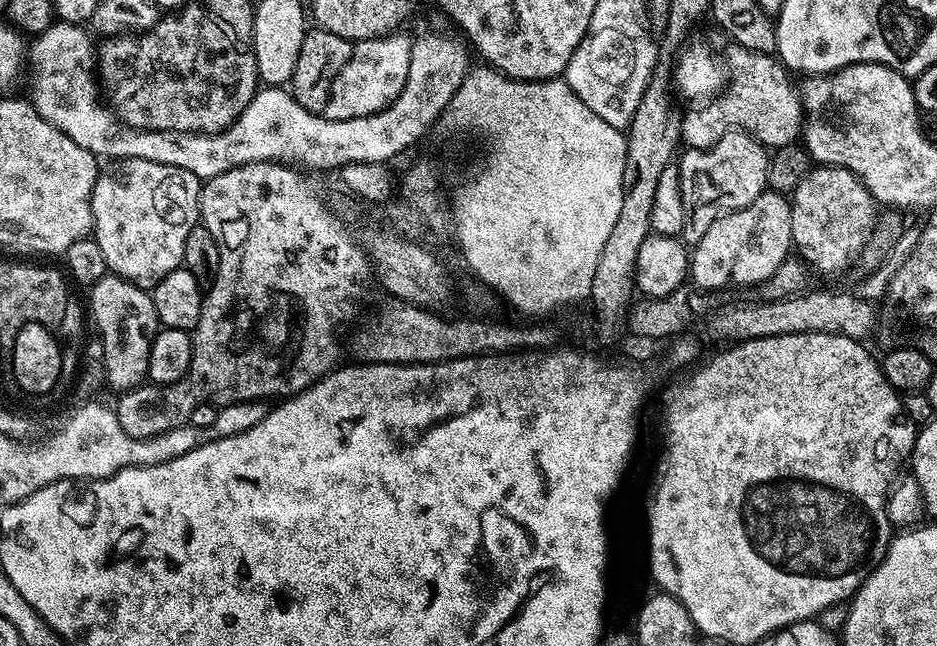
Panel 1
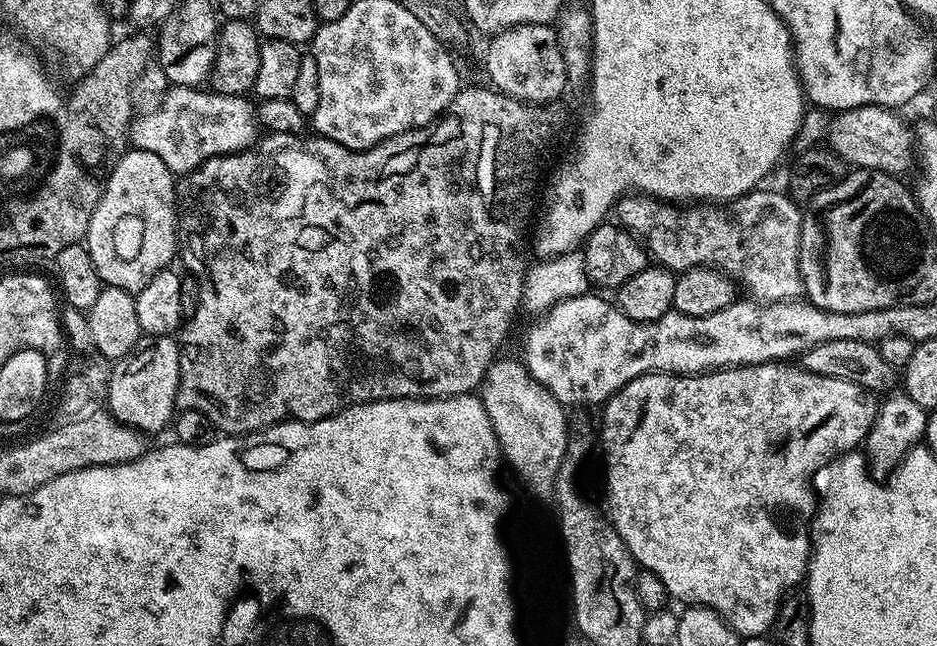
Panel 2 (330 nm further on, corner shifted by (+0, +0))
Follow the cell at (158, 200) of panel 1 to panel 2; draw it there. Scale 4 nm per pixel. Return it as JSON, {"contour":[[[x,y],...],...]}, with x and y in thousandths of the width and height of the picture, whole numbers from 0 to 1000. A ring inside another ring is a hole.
{"contour":[[[141,229],[122,257],[111,285],[111,299],[96,337],[92,382],[100,406],[100,418],[105,418],[108,435],[114,444],[129,446],[142,455],[150,452],[164,430],[164,424],[176,420],[179,409],[190,390],[190,311],[188,308],[189,280],[186,269],[169,245],[169,238],[153,235],[149,229]]]}

